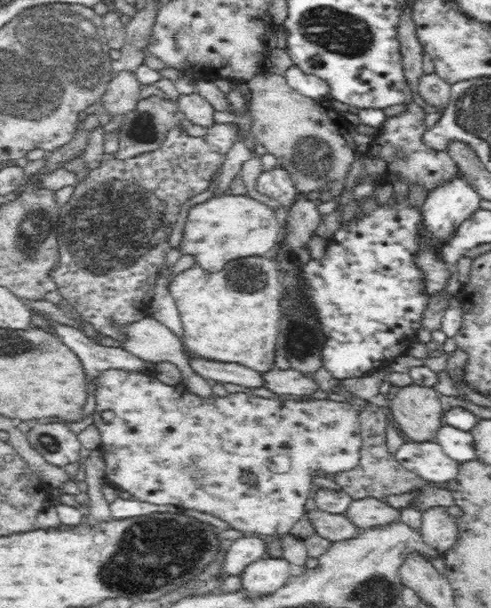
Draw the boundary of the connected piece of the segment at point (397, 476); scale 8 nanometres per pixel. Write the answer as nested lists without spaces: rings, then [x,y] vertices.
[[[369,405],[364,410],[359,410],[361,429],[363,432],[363,445],[361,446],[361,461],[350,472],[337,473],[334,481],[340,485],[341,491],[347,493],[352,499],[365,499],[377,497],[382,499],[388,495],[399,495],[410,491],[420,493],[415,501],[419,501],[421,512],[429,507],[453,507],[456,505],[454,493],[447,488],[438,488],[433,483],[419,477],[415,472],[405,469],[396,459],[396,455],[388,453],[387,449],[387,414],[383,408]]]

